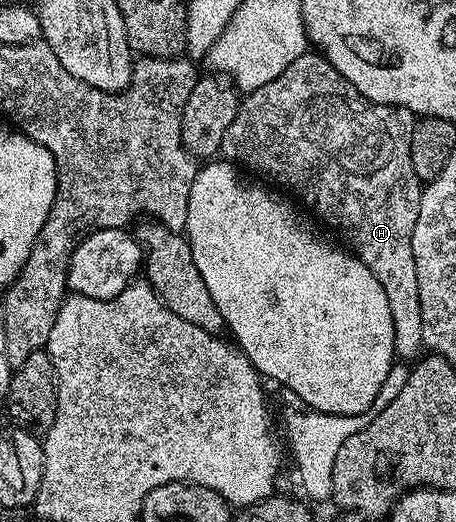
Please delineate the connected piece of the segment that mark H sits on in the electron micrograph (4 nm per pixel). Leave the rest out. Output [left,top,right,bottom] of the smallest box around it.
[220,52,424,360]

